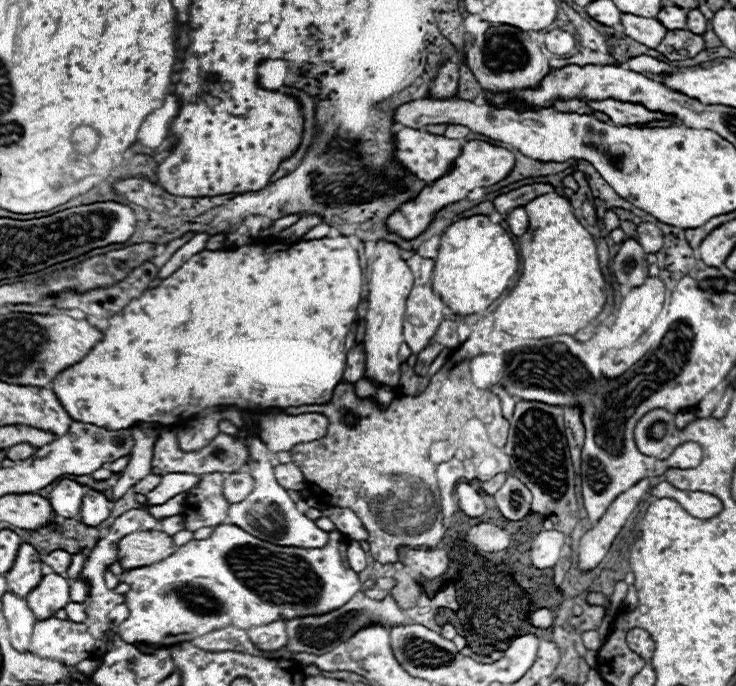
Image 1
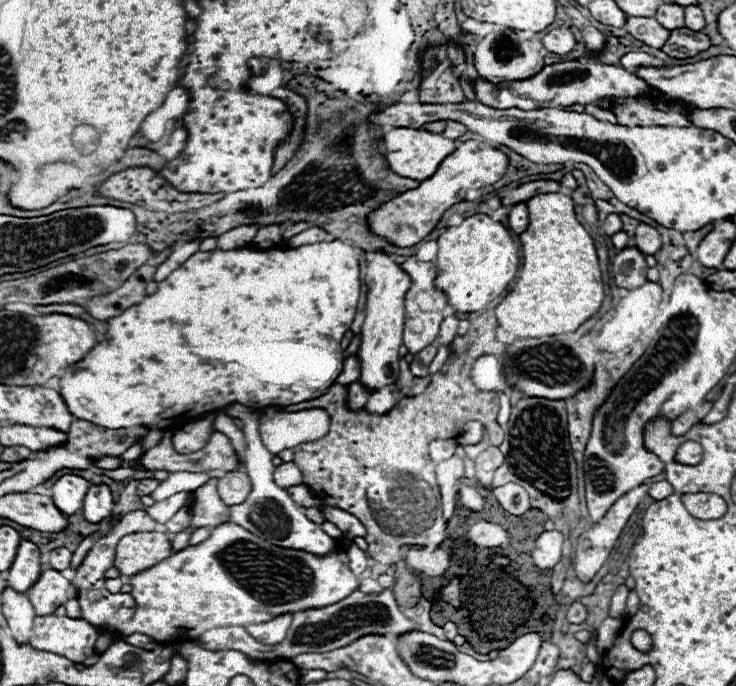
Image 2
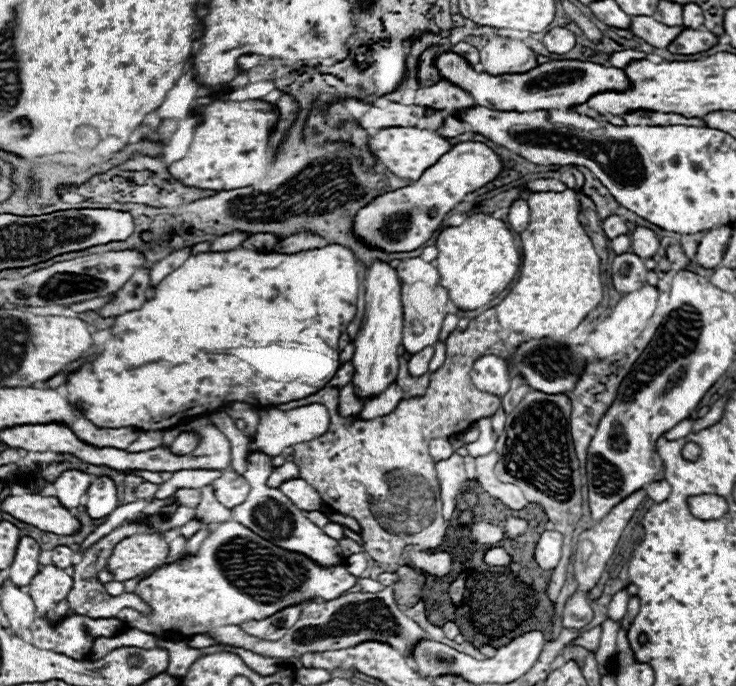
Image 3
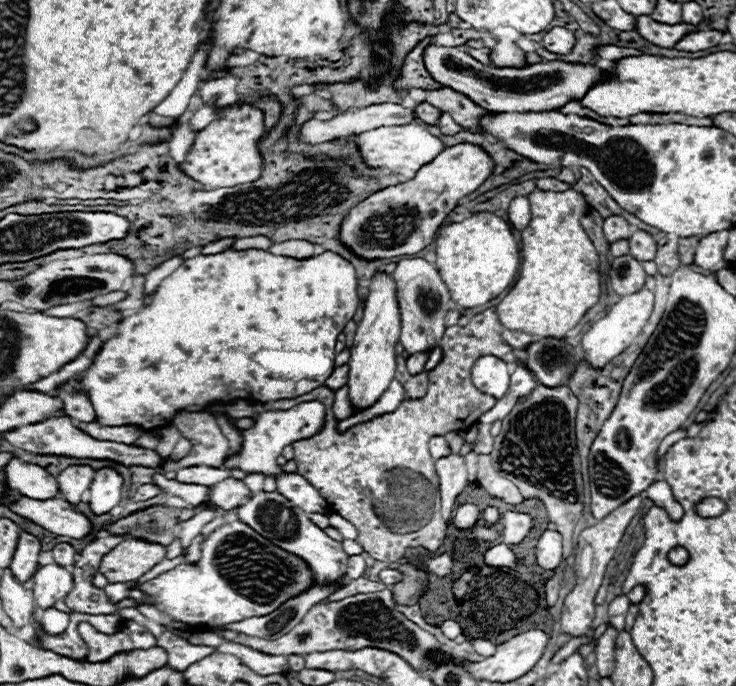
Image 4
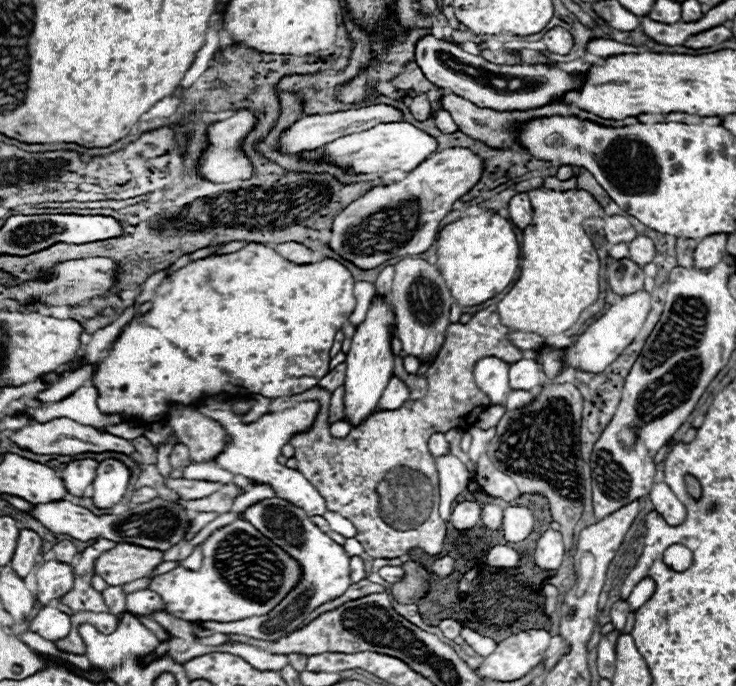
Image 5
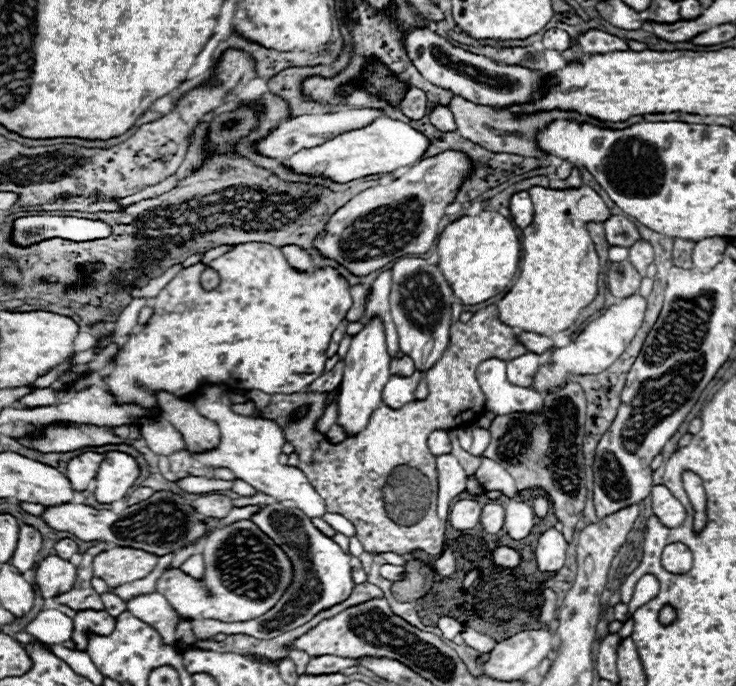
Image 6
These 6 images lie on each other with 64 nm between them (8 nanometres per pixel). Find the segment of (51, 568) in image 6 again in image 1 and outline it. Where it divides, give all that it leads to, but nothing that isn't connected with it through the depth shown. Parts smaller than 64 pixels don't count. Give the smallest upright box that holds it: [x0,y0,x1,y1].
[26,572,70,620]

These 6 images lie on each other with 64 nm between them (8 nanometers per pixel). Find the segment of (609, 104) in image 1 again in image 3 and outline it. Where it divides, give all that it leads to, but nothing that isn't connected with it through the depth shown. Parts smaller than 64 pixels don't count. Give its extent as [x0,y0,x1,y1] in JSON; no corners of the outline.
[624,110,705,127]

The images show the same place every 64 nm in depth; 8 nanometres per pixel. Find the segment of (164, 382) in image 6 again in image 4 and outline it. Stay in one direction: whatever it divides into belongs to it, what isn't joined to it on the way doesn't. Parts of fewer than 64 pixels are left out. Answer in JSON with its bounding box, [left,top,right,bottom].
[78,250,358,428]

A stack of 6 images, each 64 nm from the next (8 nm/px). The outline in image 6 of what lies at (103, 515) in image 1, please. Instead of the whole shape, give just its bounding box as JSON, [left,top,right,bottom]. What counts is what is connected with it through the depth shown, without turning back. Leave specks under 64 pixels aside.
[96,450,140,504]

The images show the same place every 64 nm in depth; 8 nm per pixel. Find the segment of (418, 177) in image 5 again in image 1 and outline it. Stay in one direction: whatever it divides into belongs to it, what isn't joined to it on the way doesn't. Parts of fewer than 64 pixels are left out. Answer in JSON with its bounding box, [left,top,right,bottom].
[386,140,514,240]

